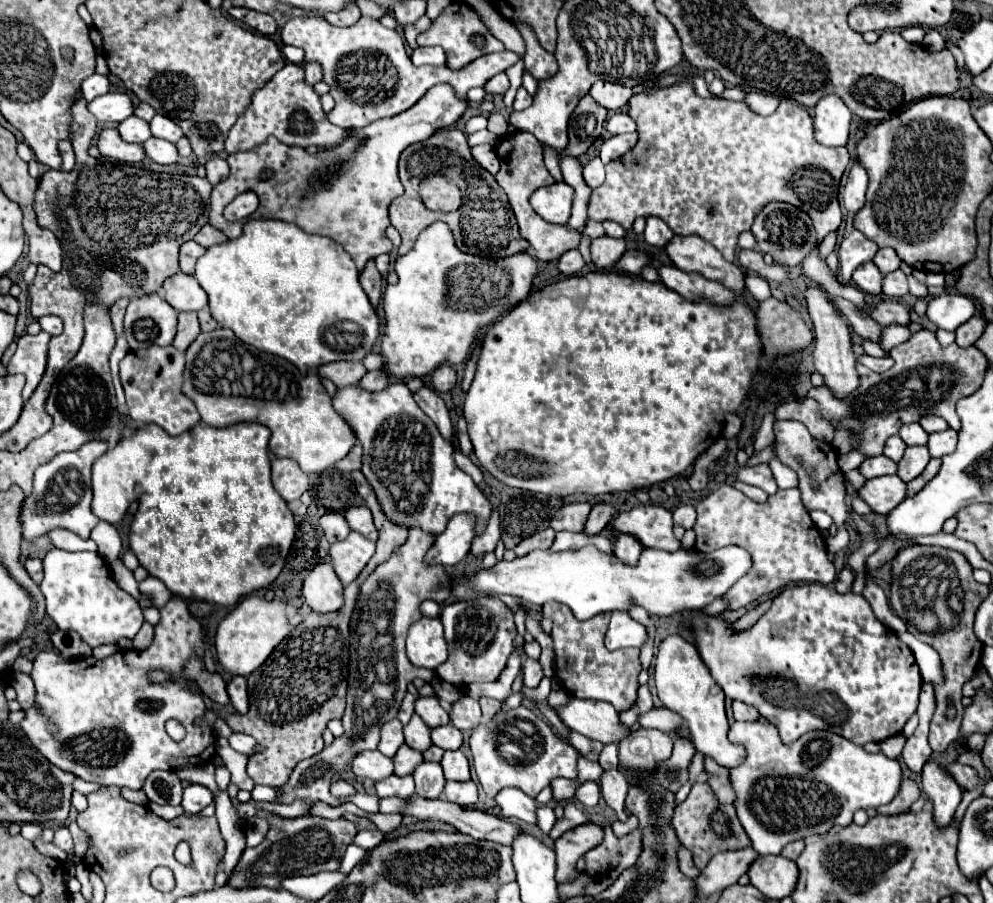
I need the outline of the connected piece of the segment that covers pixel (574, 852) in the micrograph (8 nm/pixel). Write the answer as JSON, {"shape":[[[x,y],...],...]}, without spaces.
{"shape":[[[585,823],[581,827],[573,829],[571,833],[565,833],[563,837],[557,839],[555,851],[557,851],[557,881],[559,883],[577,879],[575,863],[589,849],[593,849],[595,845],[599,845],[601,837],[603,837],[603,833],[601,833],[599,825]]]}

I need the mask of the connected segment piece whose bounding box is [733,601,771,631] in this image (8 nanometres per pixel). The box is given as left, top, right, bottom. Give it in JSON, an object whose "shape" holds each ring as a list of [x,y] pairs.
{"shape":[[[765,601],[765,603],[761,603],[759,607],[751,609],[751,611],[745,613],[739,621],[733,623],[733,629],[735,629],[735,631],[745,631],[745,629],[749,629],[749,627],[751,627],[751,625],[753,625],[753,623],[755,623],[767,609],[769,609],[769,605],[771,605],[771,601]]]}

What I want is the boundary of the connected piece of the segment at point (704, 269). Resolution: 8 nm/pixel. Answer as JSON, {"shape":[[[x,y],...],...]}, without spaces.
{"shape":[[[673,237],[665,251],[675,263],[675,267],[717,281],[733,293],[741,295],[745,291],[743,271],[735,263],[725,261],[721,253],[713,249],[713,245],[701,241],[699,237]]]}

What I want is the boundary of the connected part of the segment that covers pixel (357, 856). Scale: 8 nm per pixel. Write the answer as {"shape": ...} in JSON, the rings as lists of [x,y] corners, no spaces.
{"shape":[[[351,845],[351,849],[345,853],[345,857],[343,857],[343,861],[341,861],[341,867],[339,867],[339,871],[351,871],[355,865],[359,865],[361,861],[365,861],[367,859],[367,849],[363,849],[363,847],[357,847],[357,845]]]}

